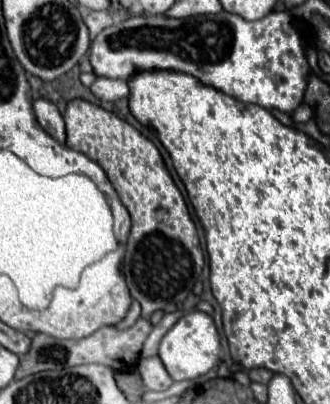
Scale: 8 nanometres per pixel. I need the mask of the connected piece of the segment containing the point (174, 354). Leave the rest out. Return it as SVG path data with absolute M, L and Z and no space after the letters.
M189 311L185 313L161 339L159 345L159 357L171 375L173 381L183 381L183 379L197 379L205 373L209 373L217 361L219 361L219 333L217 327L211 319L211 315L203 311Z

